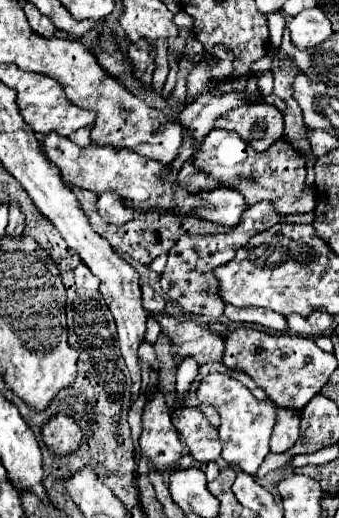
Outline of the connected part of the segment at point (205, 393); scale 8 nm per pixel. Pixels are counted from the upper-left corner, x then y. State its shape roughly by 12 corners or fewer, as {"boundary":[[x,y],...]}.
{"boundary":[[207,374],[195,394],[221,416],[223,460],[254,475],[275,408],[239,380]]}

